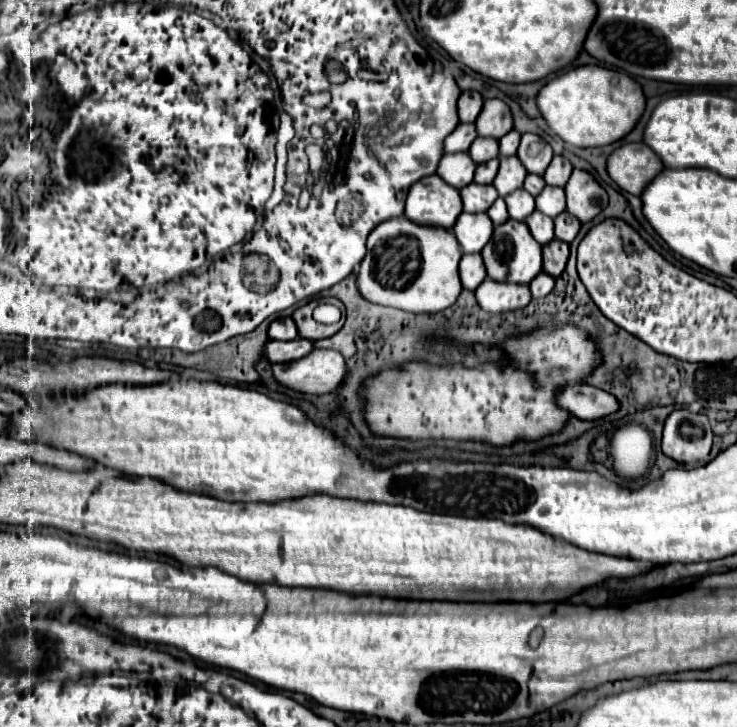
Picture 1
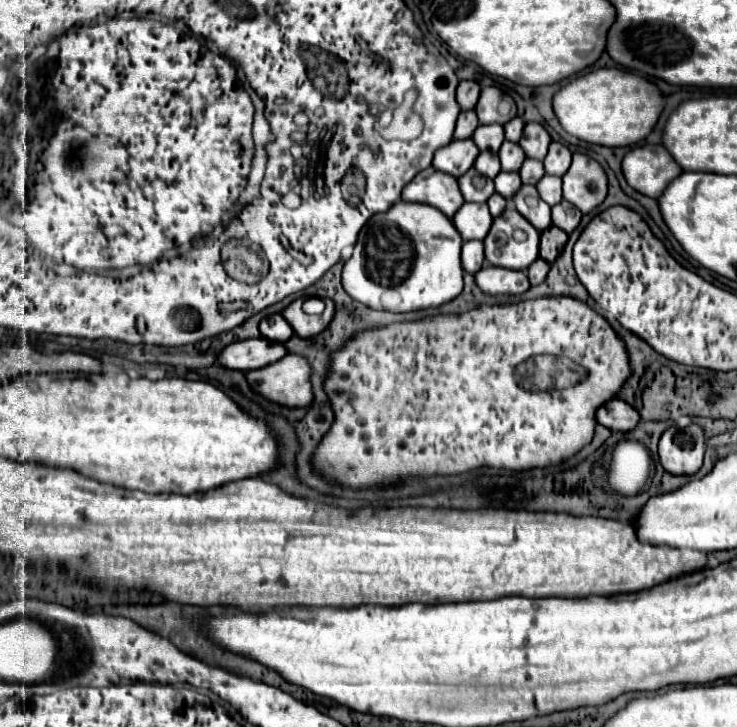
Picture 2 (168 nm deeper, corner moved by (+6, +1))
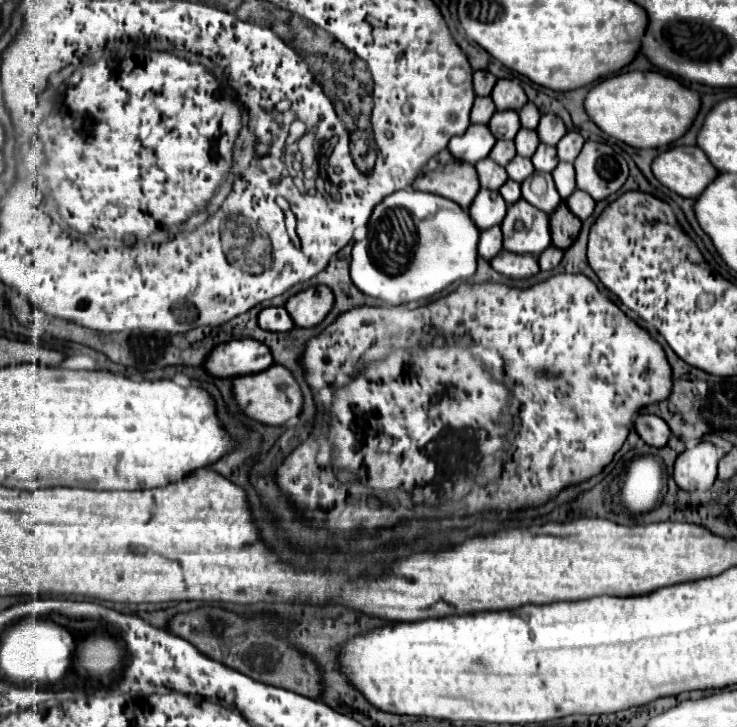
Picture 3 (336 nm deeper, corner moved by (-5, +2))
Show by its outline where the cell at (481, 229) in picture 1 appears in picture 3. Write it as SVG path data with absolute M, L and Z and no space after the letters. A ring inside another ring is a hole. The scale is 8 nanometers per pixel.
M482 188L470 206L470 216L480 230L488 230L496 224L502 224L506 216L506 202L500 192L488 192Z

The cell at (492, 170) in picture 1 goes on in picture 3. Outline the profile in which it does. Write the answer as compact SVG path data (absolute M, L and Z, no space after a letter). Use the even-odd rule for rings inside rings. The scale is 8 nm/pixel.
M498 140L490 152L490 158L494 162L498 162L500 166L506 166L512 158L516 156L516 148L514 148L514 140Z

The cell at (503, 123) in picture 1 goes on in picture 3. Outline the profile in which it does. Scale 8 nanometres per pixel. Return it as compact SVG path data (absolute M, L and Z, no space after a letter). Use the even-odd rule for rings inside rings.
M506 78L496 82L490 96L492 96L498 110L520 110L528 102L522 86L518 82L506 80Z

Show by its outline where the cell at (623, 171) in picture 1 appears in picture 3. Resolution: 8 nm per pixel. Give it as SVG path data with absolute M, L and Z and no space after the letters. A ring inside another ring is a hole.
M674 146L660 154L652 164L654 176L680 196L696 198L712 180L718 170L698 146Z

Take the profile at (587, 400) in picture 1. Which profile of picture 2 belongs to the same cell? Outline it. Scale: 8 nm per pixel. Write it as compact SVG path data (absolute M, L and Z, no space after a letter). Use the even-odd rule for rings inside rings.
M609 399L605 405L597 409L595 417L607 429L615 429L623 433L633 429L639 423L639 413L621 399Z

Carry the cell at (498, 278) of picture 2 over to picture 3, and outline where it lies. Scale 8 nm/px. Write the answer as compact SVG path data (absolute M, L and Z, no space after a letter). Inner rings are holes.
M502 250L498 256L494 256L490 260L490 264L496 272L500 272L512 280L534 276L540 270L536 256L520 256L520 254L508 252L508 250Z

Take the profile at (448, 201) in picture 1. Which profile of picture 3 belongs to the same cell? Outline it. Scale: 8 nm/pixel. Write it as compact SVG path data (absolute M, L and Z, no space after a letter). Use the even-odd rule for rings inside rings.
M444 148L426 162L420 176L412 182L412 188L444 196L468 210L480 190L480 182L472 164L456 160L448 148Z

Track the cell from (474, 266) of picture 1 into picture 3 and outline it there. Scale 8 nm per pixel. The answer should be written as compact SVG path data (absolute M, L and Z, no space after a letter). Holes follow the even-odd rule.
M500 226L490 228L488 232L480 234L480 242L478 242L478 254L486 260L492 260L496 254L502 252L502 232Z

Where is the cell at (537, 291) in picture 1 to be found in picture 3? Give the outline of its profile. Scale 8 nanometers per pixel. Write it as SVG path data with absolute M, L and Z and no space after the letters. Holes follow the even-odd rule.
M550 246L548 250L544 250L540 256L538 256L538 262L540 262L540 268L542 270L554 270L558 266L558 262L562 260L562 248L556 248L556 246Z

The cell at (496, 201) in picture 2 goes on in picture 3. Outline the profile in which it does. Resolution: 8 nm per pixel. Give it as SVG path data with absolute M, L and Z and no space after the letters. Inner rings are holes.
M506 180L506 184L500 188L500 194L506 200L506 204L514 204L516 200L522 198L522 194L520 194L520 182Z

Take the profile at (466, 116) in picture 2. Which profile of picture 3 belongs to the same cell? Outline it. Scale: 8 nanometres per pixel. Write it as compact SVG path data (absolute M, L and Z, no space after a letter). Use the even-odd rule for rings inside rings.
M478 96L474 100L474 106L472 106L472 124L488 124L488 120L492 118L492 114L496 112L496 106L492 104L492 98L490 96Z

